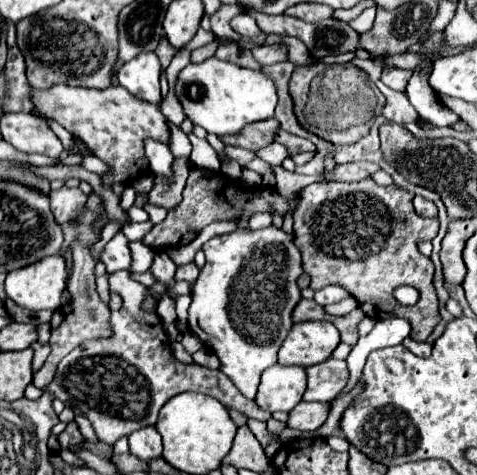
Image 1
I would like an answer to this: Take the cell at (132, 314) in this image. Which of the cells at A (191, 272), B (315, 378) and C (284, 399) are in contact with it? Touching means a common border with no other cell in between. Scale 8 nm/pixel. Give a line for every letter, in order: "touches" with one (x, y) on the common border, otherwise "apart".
A: apart
B: apart
C: touches (261, 407)

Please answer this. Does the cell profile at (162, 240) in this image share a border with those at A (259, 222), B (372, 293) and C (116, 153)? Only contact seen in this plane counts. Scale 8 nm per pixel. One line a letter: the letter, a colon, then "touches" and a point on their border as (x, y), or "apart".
A: touches (256, 213)
B: touches (298, 202)
C: apart

